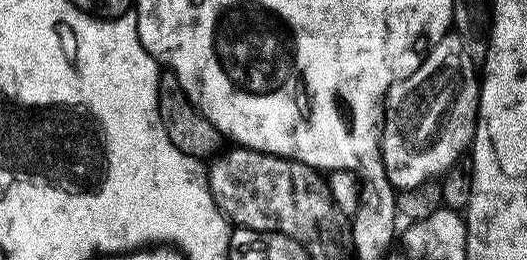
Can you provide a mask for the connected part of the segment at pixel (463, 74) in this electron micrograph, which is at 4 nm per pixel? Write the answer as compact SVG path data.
M461 36L441 37L431 44L420 67L416 67L412 75L399 77L386 92L382 119L382 165L386 168L386 177L395 190L416 187L420 181L429 181L445 174L446 170L458 164L465 154L462 152L471 148L474 131L478 127L480 77L476 72L476 65L470 62L470 57L466 54L466 48L467 42Z

